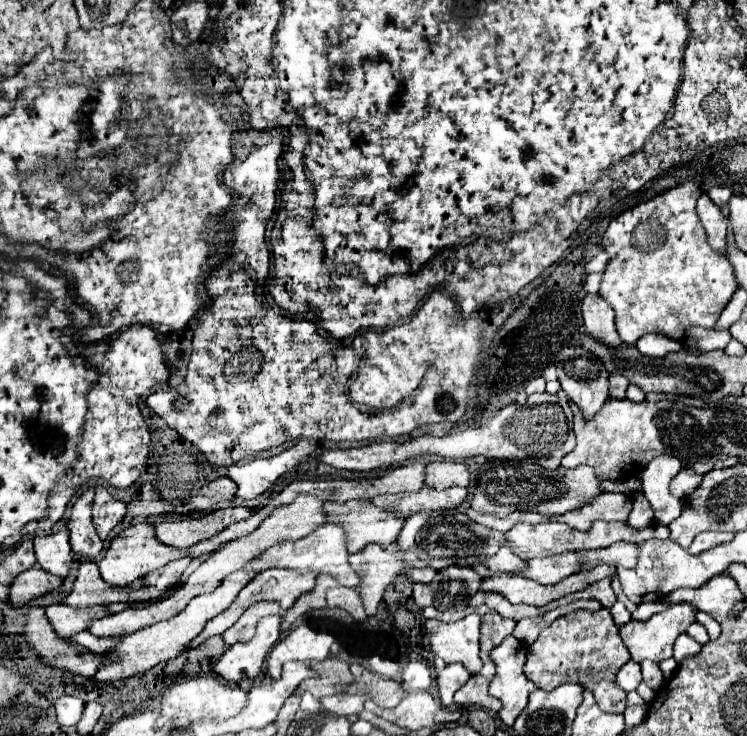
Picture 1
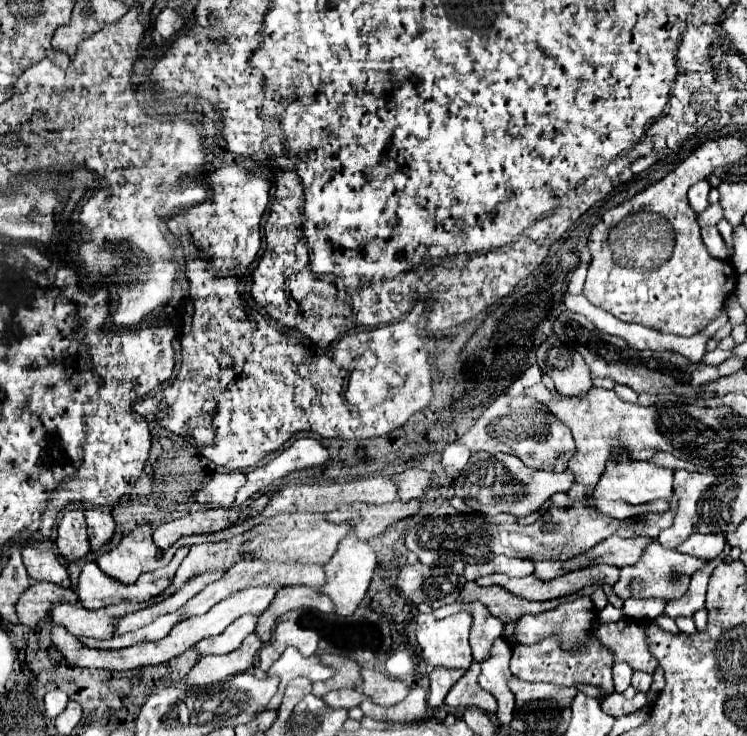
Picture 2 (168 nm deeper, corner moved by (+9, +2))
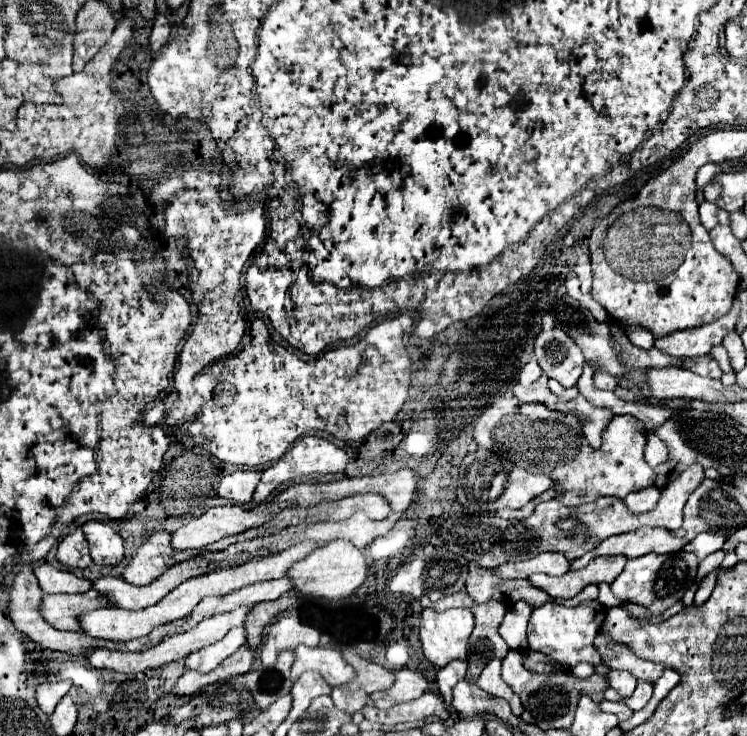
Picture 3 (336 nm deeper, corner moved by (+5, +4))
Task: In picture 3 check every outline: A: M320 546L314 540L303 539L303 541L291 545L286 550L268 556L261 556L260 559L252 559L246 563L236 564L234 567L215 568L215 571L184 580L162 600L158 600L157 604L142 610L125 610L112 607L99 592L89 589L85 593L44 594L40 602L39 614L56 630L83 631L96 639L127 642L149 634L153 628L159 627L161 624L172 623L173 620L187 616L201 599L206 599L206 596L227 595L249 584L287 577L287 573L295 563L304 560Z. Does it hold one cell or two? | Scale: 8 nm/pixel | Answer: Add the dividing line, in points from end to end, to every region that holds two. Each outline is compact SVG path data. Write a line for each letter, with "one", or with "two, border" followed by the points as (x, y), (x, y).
A: two, border (110, 606), (96, 607), (83, 612), (77, 618), (81, 630)

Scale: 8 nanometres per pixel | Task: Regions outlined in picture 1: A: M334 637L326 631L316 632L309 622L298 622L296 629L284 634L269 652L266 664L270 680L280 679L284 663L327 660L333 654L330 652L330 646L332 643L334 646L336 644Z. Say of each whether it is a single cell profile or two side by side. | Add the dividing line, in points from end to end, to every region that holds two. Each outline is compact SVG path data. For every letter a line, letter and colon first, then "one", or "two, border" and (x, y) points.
A: one

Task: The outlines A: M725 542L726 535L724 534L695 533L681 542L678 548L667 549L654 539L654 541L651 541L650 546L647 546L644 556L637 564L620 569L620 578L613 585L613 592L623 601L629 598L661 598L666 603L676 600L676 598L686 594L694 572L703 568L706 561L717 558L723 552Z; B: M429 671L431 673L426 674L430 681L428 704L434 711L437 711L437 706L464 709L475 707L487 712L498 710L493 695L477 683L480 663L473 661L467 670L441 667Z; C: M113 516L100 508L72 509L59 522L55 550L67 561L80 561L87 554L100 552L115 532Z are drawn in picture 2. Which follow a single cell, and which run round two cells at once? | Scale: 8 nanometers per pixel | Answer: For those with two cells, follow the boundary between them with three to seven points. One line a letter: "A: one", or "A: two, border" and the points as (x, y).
A: two, border (675, 549), (702, 558), (705, 561)
B: two, border (466, 670), (444, 697), (444, 705)
C: two, border (84, 511), (86, 531), (90, 550)

